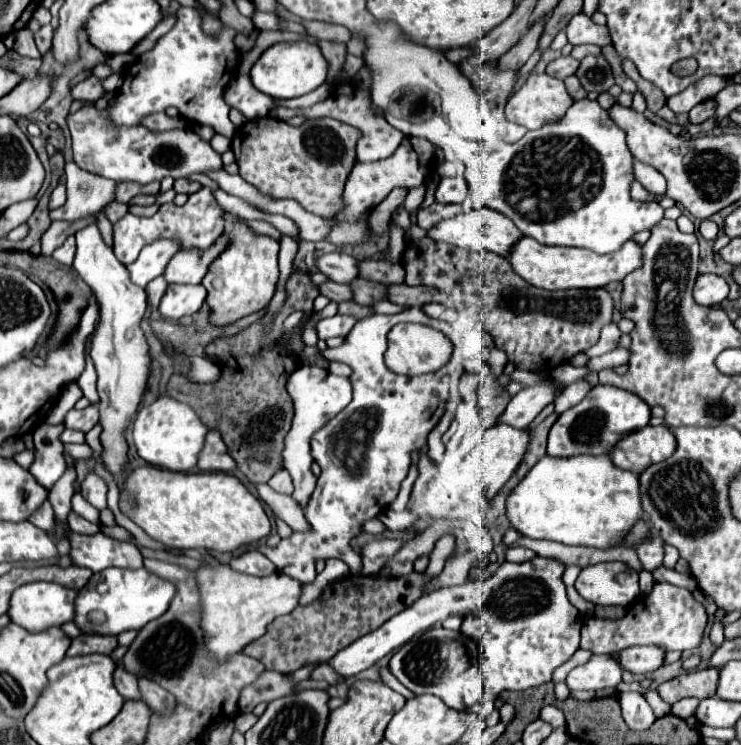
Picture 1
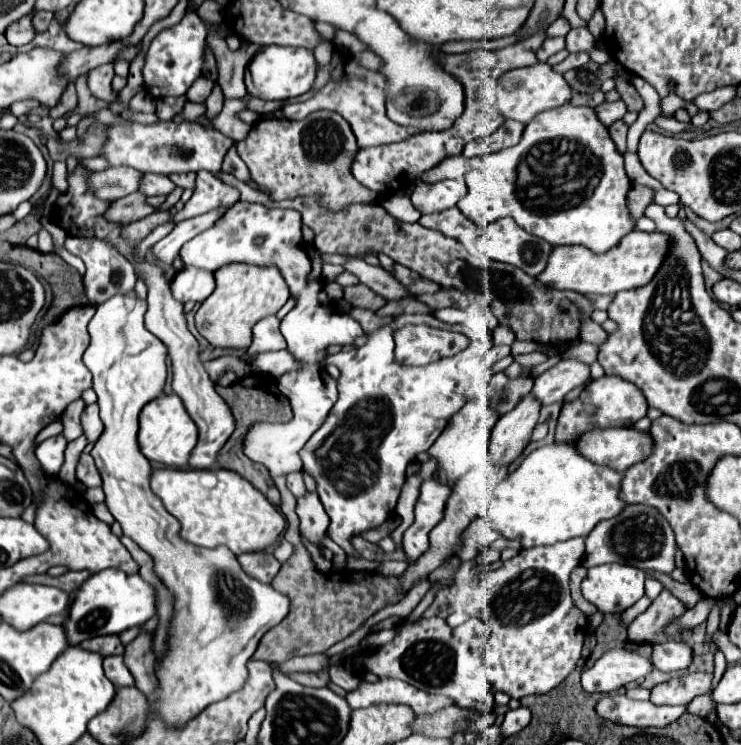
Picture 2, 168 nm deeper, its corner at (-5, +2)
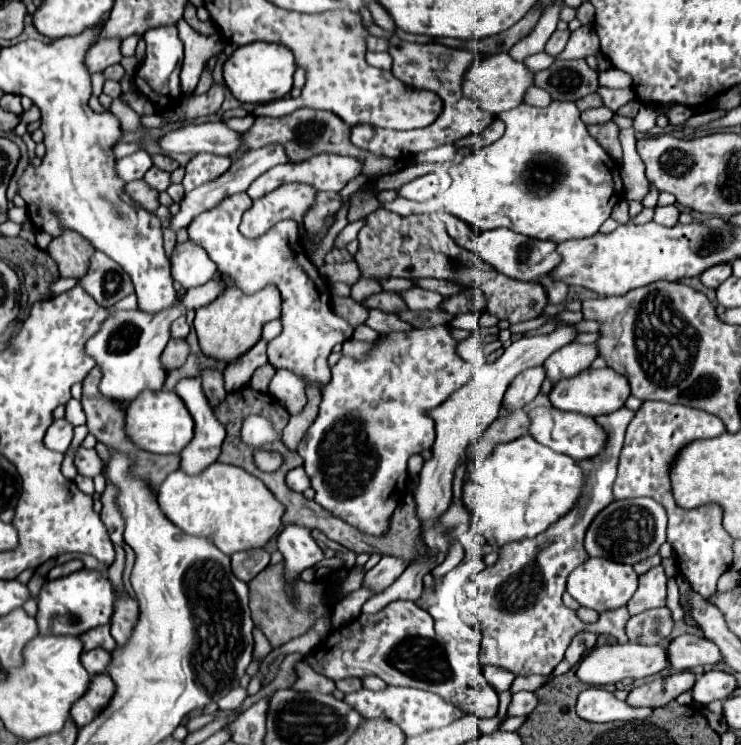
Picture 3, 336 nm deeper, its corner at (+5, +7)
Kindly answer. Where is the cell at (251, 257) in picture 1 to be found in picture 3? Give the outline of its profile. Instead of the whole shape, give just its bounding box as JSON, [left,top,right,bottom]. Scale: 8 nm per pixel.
[194,274,280,364]

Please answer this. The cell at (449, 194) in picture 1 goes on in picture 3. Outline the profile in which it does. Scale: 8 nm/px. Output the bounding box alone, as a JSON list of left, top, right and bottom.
[398,174,440,202]

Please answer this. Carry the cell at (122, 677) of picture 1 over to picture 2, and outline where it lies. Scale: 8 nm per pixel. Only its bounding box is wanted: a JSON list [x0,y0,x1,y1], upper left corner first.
[104,655,134,687]

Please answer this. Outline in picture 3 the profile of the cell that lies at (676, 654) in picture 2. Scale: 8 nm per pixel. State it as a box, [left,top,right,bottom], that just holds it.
[668,634,724,670]

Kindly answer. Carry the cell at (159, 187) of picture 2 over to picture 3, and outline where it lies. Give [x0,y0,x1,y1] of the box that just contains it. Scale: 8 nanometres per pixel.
[144,166,172,192]

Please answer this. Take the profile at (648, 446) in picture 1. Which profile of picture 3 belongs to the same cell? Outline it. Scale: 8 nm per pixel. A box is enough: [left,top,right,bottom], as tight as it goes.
[528,408,606,460]

